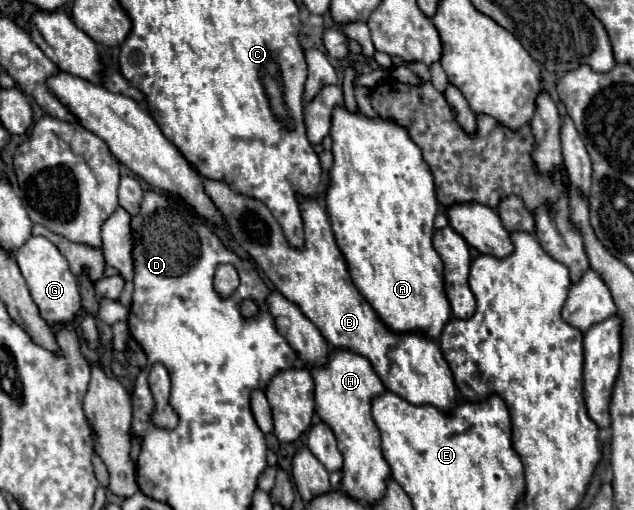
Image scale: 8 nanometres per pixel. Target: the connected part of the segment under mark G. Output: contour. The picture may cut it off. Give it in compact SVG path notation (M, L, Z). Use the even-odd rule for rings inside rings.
M32 235L20 249L16 249L16 263L30 287L30 295L38 305L42 319L46 319L48 325L56 325L58 321L70 323L80 309L80 293L76 277L70 273L68 261L62 257L56 245L52 245L46 237Z

